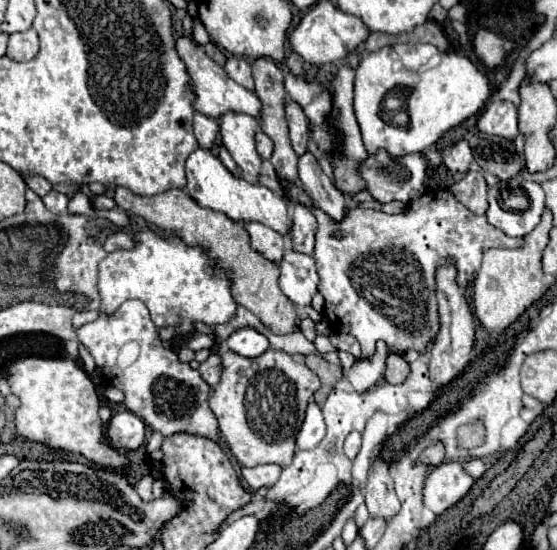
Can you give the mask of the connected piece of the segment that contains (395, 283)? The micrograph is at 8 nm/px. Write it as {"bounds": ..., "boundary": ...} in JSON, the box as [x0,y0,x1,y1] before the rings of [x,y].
{"bounds":[283,182,523,356],"boundary":[[[283,182],[285,196],[291,202],[301,202],[309,206],[317,218],[317,234],[315,234],[315,262],[319,284],[317,290],[325,298],[325,316],[329,320],[331,332],[351,334],[359,340],[363,356],[375,354],[375,342],[385,340],[389,350],[407,352],[417,350],[425,352],[439,330],[437,320],[437,300],[435,300],[435,268],[437,264],[445,262],[445,258],[453,258],[457,266],[457,280],[461,286],[467,286],[473,280],[475,272],[481,266],[481,256],[487,248],[501,246],[501,248],[517,248],[521,246],[523,238],[511,238],[501,230],[489,226],[485,216],[469,214],[469,210],[449,194],[449,190],[427,192],[419,200],[413,200],[401,214],[385,214],[369,208],[347,208],[345,218],[335,222],[317,208],[311,196],[297,184]]]}

